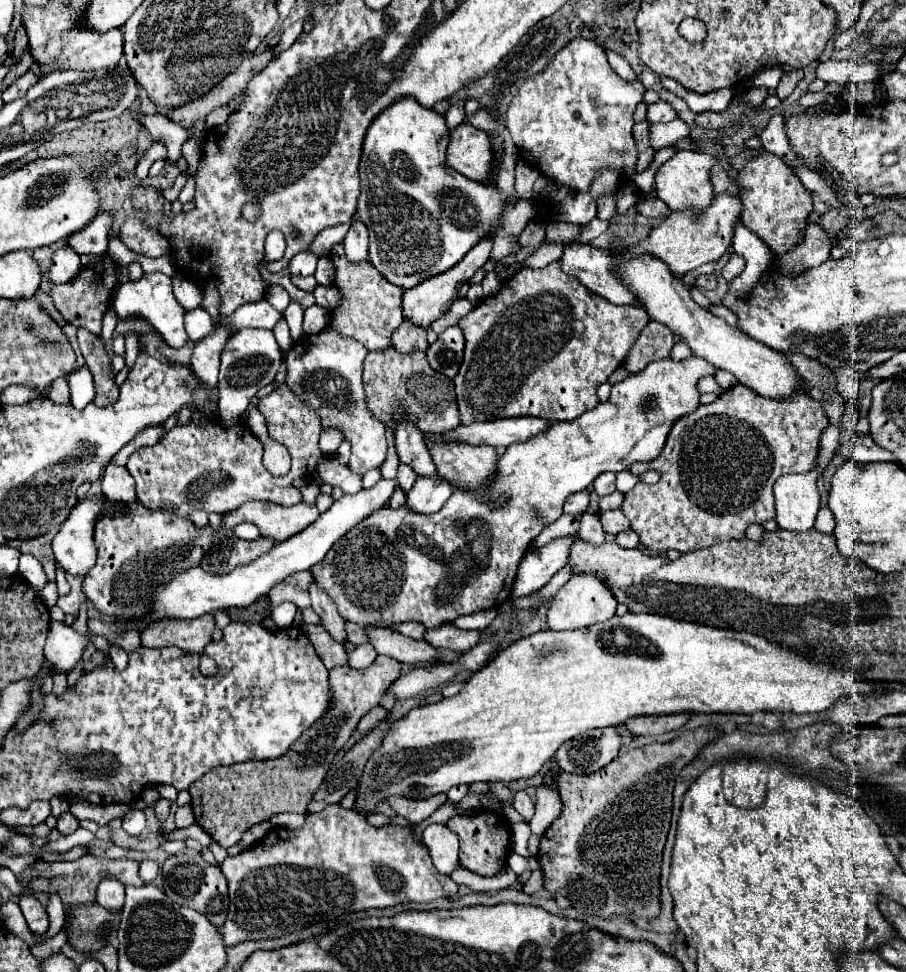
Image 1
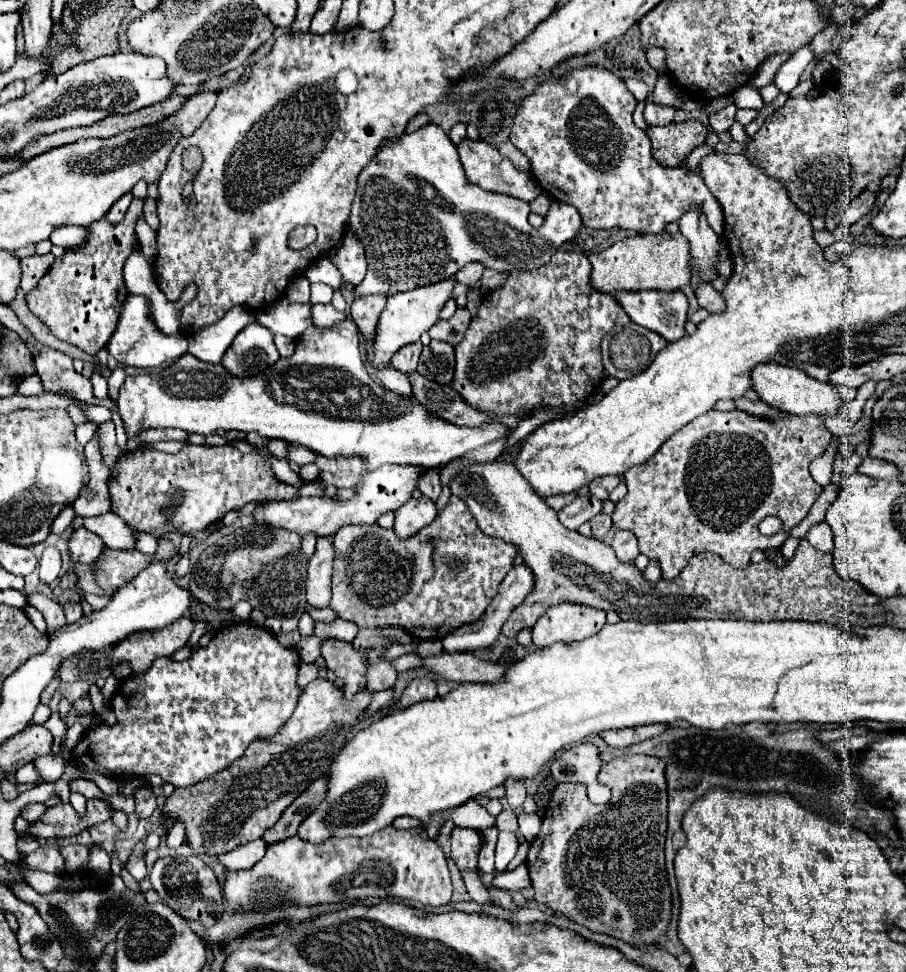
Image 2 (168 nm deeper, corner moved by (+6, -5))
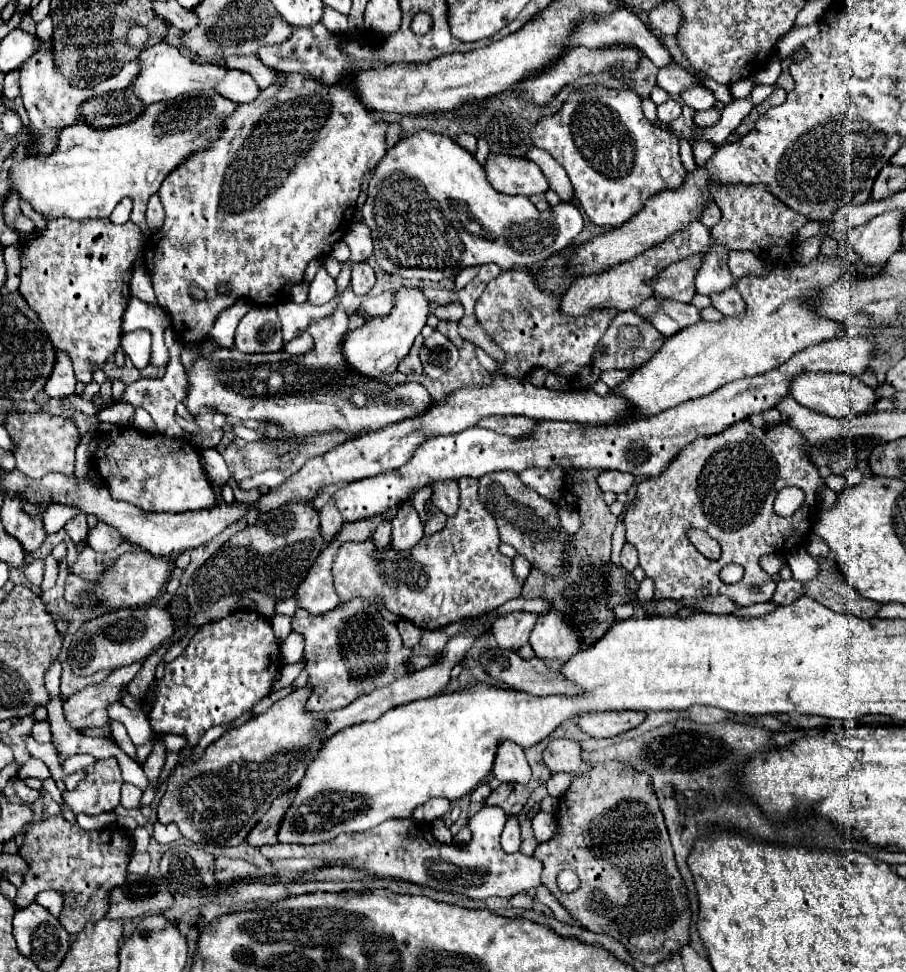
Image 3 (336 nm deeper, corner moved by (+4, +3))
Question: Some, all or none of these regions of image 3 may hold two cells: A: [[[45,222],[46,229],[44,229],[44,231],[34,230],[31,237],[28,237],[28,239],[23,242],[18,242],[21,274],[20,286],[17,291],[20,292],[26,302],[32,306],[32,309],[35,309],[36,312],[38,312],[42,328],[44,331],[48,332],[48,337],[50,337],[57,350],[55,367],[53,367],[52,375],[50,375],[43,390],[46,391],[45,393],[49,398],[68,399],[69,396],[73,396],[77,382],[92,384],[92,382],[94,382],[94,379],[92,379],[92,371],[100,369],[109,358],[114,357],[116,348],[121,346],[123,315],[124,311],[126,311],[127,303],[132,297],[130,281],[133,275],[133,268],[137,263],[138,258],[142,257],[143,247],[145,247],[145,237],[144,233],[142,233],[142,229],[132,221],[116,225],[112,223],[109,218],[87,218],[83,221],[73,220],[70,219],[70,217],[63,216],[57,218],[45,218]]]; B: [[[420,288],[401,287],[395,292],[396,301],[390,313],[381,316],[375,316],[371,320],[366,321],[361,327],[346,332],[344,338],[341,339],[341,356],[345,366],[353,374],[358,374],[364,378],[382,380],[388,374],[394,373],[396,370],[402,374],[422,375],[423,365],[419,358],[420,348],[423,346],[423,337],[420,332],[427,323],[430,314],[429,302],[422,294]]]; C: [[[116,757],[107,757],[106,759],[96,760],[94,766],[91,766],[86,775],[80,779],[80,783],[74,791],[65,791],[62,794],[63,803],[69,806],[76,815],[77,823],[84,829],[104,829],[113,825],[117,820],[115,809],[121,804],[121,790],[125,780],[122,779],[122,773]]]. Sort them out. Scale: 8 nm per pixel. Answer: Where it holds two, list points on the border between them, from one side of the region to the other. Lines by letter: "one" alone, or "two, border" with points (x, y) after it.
A: two, border (57, 350), (61, 350), (68, 357), (73, 375), (77, 381)
B: two, border (419, 335), (414, 340), (410, 350), (397, 364), (397, 369)
C: two, border (114, 812), (103, 812), (95, 815), (79, 813), (76, 816)

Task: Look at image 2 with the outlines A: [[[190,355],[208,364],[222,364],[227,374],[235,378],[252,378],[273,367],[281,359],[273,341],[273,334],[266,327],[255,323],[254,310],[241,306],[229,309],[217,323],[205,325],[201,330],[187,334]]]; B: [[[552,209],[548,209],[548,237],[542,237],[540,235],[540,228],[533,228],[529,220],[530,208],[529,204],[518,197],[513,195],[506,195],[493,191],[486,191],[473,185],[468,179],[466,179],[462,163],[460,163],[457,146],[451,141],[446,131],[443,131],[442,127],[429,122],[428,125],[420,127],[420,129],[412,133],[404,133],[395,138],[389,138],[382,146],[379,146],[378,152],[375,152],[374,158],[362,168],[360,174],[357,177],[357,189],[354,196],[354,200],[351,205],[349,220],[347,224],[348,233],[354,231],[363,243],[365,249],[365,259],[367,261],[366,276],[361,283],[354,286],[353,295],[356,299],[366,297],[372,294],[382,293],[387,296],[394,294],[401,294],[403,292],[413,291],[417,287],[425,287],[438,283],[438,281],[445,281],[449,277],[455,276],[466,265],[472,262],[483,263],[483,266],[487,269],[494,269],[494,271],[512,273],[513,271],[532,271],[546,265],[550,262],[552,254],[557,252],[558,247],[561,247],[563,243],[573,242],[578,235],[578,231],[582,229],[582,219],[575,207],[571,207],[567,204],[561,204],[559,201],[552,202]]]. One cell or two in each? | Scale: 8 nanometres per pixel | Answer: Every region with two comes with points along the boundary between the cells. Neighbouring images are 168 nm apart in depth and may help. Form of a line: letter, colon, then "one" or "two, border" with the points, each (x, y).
A: two, border (254, 322), (250, 322), (231, 341), (221, 356), (221, 363)
B: one

